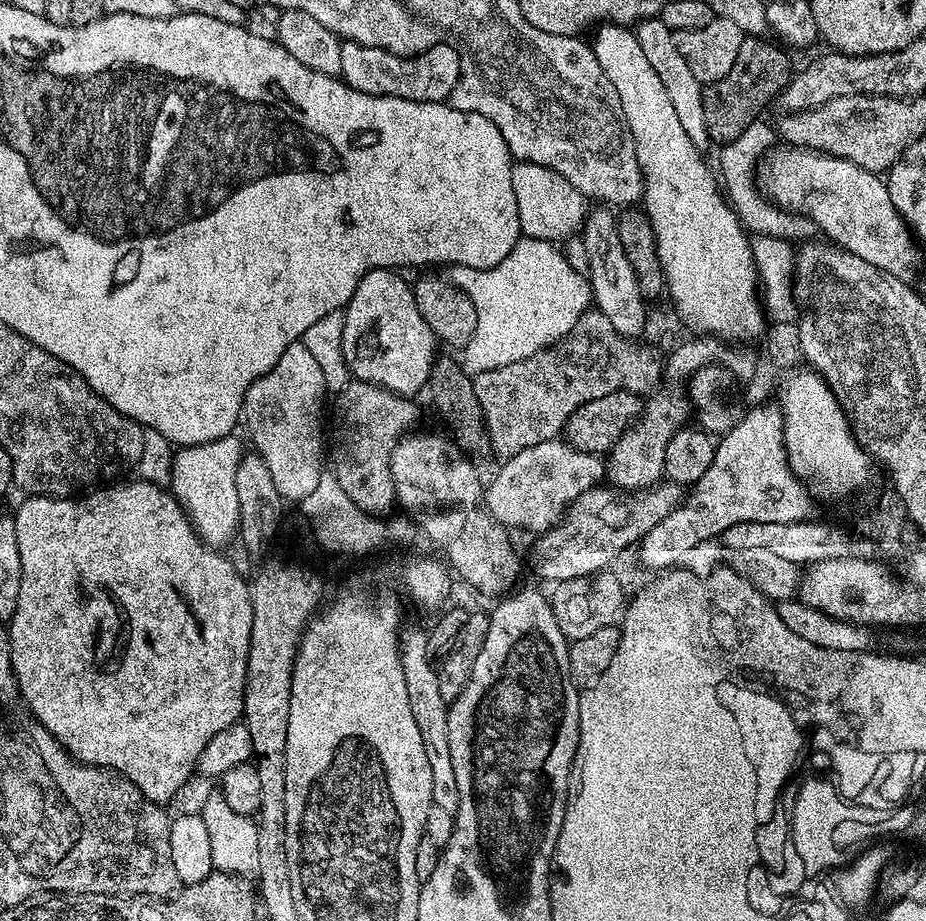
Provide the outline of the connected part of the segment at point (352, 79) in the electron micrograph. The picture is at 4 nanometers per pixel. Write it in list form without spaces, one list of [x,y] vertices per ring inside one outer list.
[[[353,40],[343,41],[340,50],[342,70],[339,79],[354,90],[371,96],[393,96],[414,102],[443,104],[451,97],[460,77],[460,55],[449,44],[436,44],[425,52],[419,52],[417,56],[390,54],[381,48],[362,46]]]

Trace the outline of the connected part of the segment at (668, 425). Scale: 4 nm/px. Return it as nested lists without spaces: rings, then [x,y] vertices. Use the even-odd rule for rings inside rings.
[[[657,391],[647,397],[640,419],[633,422],[624,431],[622,438],[618,438],[618,442],[607,453],[606,480],[609,485],[626,492],[636,492],[639,488],[651,488],[653,484],[659,484],[665,479],[666,442],[670,442],[670,438],[679,428],[685,427],[686,420],[684,420],[684,415],[687,414],[688,408],[690,412],[690,400],[685,393],[683,396],[680,392],[659,392]]]

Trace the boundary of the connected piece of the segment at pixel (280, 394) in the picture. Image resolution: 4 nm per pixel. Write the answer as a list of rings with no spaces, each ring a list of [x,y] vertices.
[[[296,340],[282,353],[282,358],[262,374],[246,390],[243,423],[248,423],[248,432],[252,435],[251,447],[260,453],[260,457],[270,469],[270,475],[274,478],[274,486],[278,494],[286,502],[301,502],[308,494],[313,493],[318,485],[318,480],[326,471],[326,404],[324,408],[324,396],[326,389],[322,370],[318,367],[318,361],[306,350],[303,340]]]

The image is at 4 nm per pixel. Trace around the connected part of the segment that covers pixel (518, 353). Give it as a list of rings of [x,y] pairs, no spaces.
[[[524,236],[517,240],[514,247],[510,250],[510,254],[506,254],[506,258],[502,258],[502,262],[498,262],[498,266],[494,266],[493,268],[465,268],[463,269],[462,276],[464,276],[462,291],[471,300],[472,311],[474,313],[472,337],[467,346],[462,350],[462,367],[469,374],[489,372],[498,366],[506,366],[510,362],[522,362],[526,358],[538,354],[544,348],[549,348],[555,340],[561,340],[566,334],[570,334],[574,322],[578,322],[580,315],[589,311],[590,305],[593,303],[592,285],[589,284],[587,275],[570,266],[570,262],[567,261],[565,253],[551,240],[539,240],[538,238]]]

